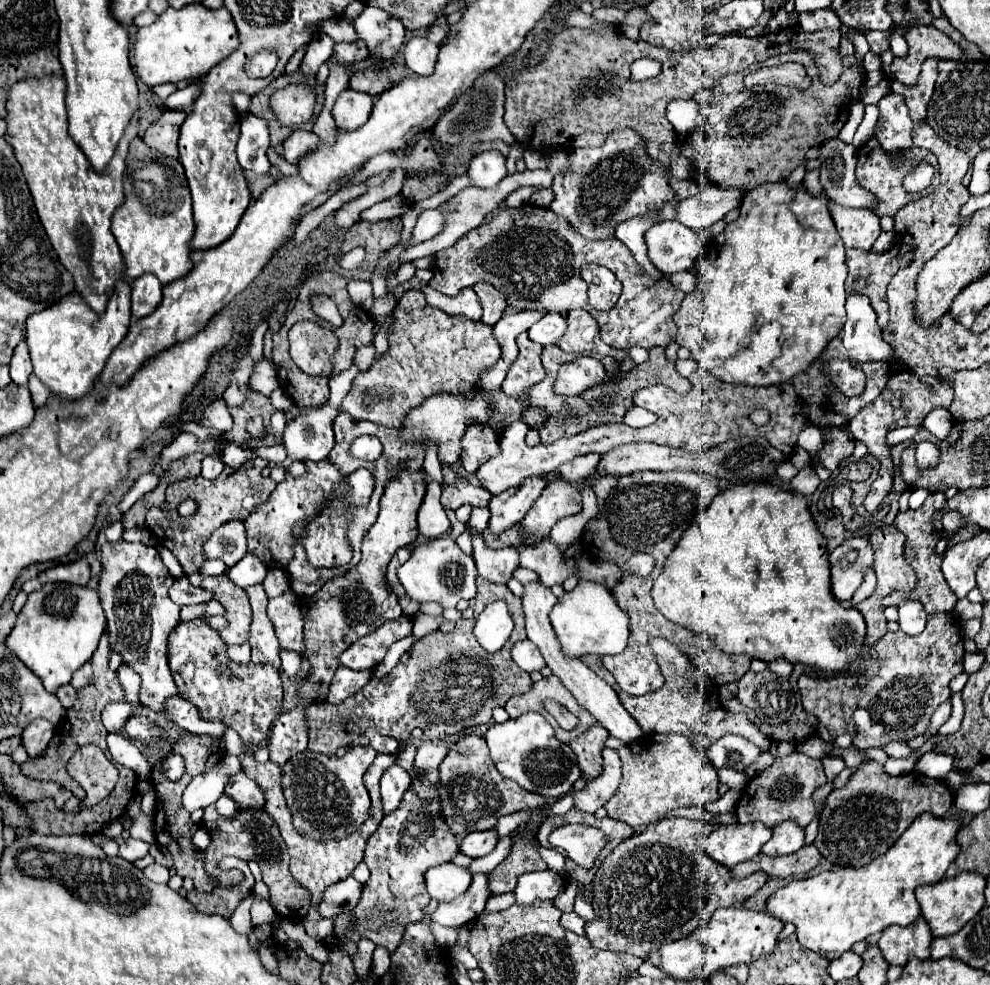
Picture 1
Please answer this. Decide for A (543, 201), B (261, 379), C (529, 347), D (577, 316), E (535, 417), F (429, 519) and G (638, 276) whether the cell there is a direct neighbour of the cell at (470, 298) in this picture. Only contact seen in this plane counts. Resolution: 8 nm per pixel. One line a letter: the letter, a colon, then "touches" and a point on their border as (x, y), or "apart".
A: apart
B: apart
C: apart
D: apart
E: apart
F: apart
G: touches (444, 293)

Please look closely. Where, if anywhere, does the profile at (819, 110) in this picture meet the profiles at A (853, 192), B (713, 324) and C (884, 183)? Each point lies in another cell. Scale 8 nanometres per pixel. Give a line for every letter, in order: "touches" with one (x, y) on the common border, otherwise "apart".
A: touches (827, 141)
B: touches (764, 183)
C: apart

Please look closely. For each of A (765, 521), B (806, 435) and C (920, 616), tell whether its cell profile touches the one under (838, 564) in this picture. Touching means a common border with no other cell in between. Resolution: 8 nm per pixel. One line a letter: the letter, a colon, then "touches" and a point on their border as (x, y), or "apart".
A: touches (830, 584)
B: apart
C: apart

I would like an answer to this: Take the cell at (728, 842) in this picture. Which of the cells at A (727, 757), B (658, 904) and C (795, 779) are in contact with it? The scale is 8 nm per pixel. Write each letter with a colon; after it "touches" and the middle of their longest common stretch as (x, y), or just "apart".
A: apart
B: touches (713, 859)
C: touches (756, 821)

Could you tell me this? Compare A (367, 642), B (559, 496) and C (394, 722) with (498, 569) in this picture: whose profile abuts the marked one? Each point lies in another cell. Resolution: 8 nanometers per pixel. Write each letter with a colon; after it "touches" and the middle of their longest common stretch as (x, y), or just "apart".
A: apart
B: touches (495, 548)
C: touches (491, 581)

